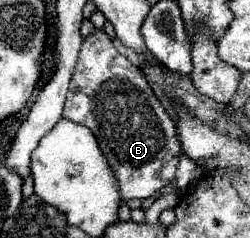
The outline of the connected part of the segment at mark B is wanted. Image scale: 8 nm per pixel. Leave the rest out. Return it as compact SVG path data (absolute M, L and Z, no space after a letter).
M106 32L84 38L64 106L64 118L88 126L104 152L122 200L148 198L176 174L180 156L174 120L152 92L142 70L122 56Z

